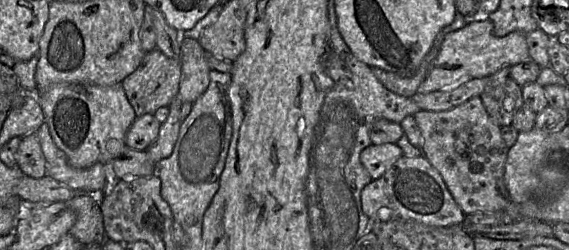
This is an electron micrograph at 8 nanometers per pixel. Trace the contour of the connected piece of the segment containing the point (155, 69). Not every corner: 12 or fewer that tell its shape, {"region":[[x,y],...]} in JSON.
{"region":[[157,48],[121,82],[136,118],[178,95],[180,59]]}

